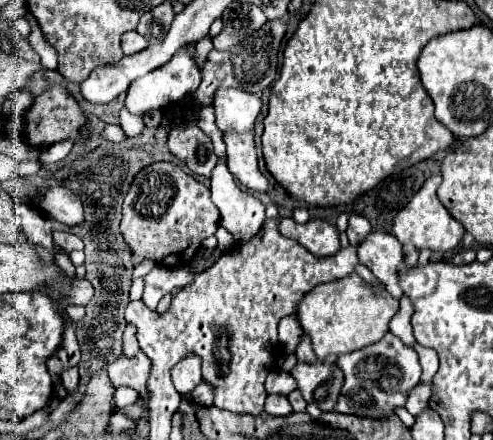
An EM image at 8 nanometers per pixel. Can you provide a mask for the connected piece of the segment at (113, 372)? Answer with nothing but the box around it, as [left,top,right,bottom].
[107,352,151,424]

